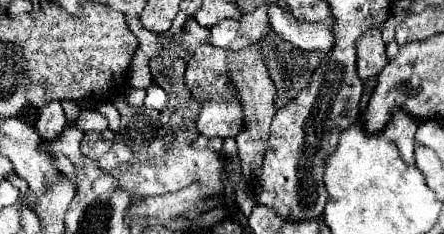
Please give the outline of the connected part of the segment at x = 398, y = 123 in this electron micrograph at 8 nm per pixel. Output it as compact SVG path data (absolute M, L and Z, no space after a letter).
M397 110L397 112L391 116L391 120L389 120L389 124L385 126L385 130L383 130L383 134L397 144L399 156L401 156L403 162L407 162L407 164L413 164L413 150L415 150L413 136L415 136L417 128L419 128L419 122L417 122L413 116L405 114L403 110Z

